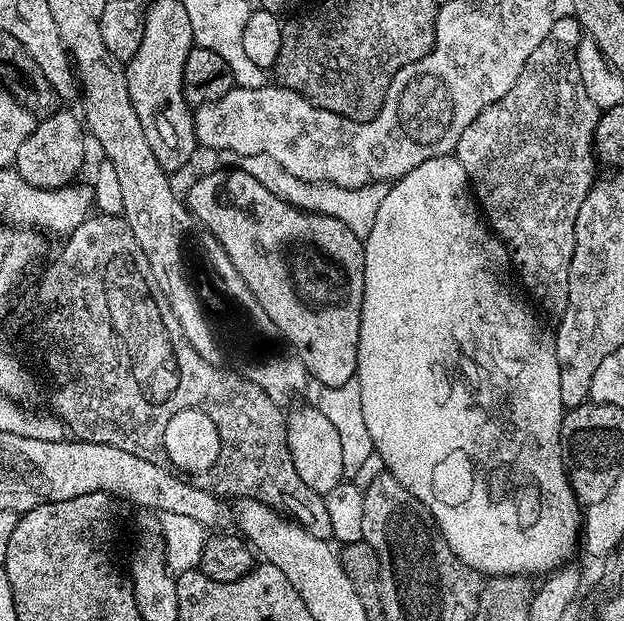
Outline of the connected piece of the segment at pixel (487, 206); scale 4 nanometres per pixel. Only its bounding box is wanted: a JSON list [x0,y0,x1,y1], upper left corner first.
[455,16,603,318]

